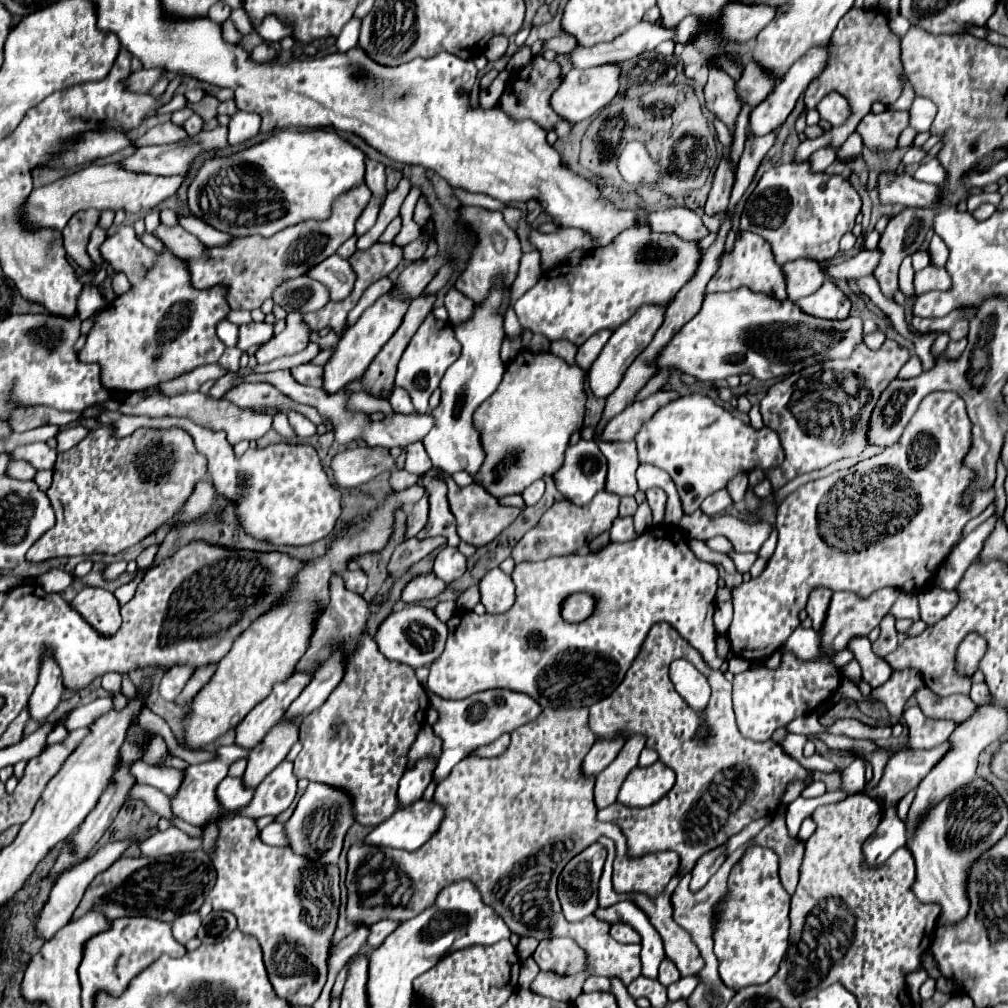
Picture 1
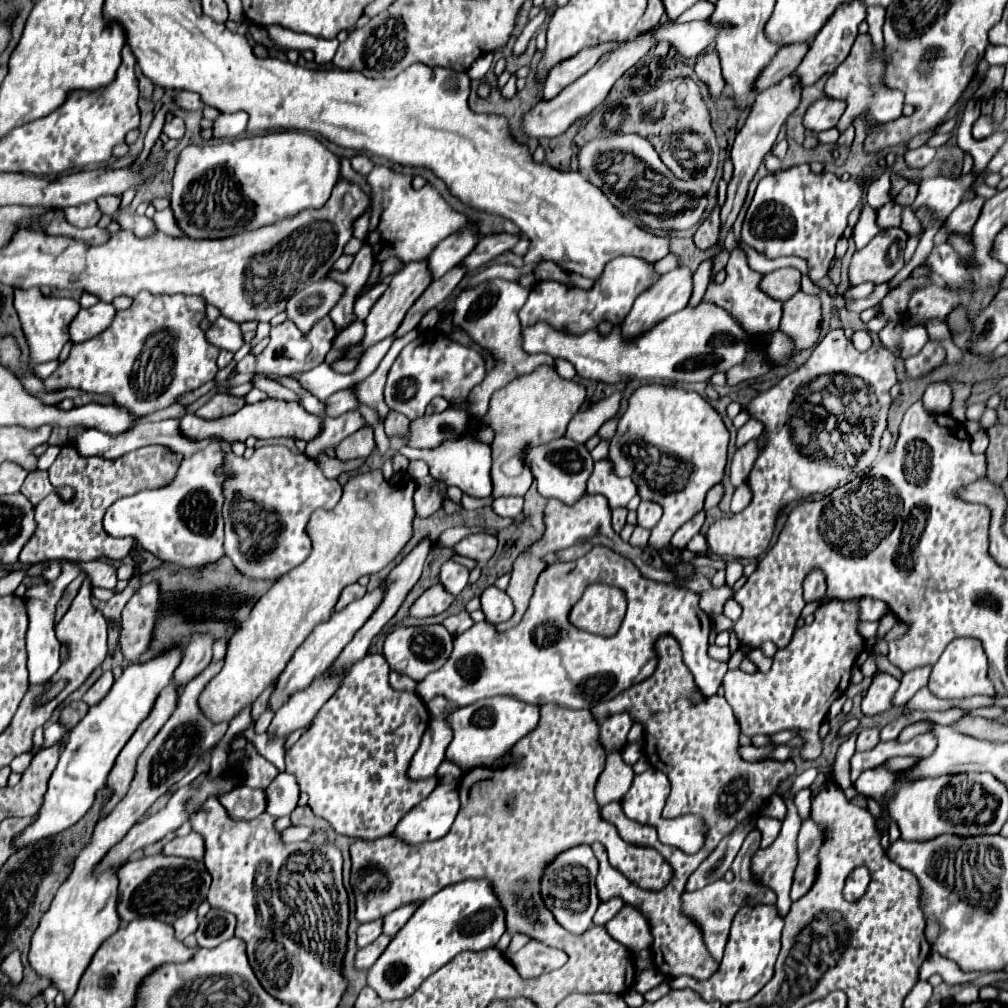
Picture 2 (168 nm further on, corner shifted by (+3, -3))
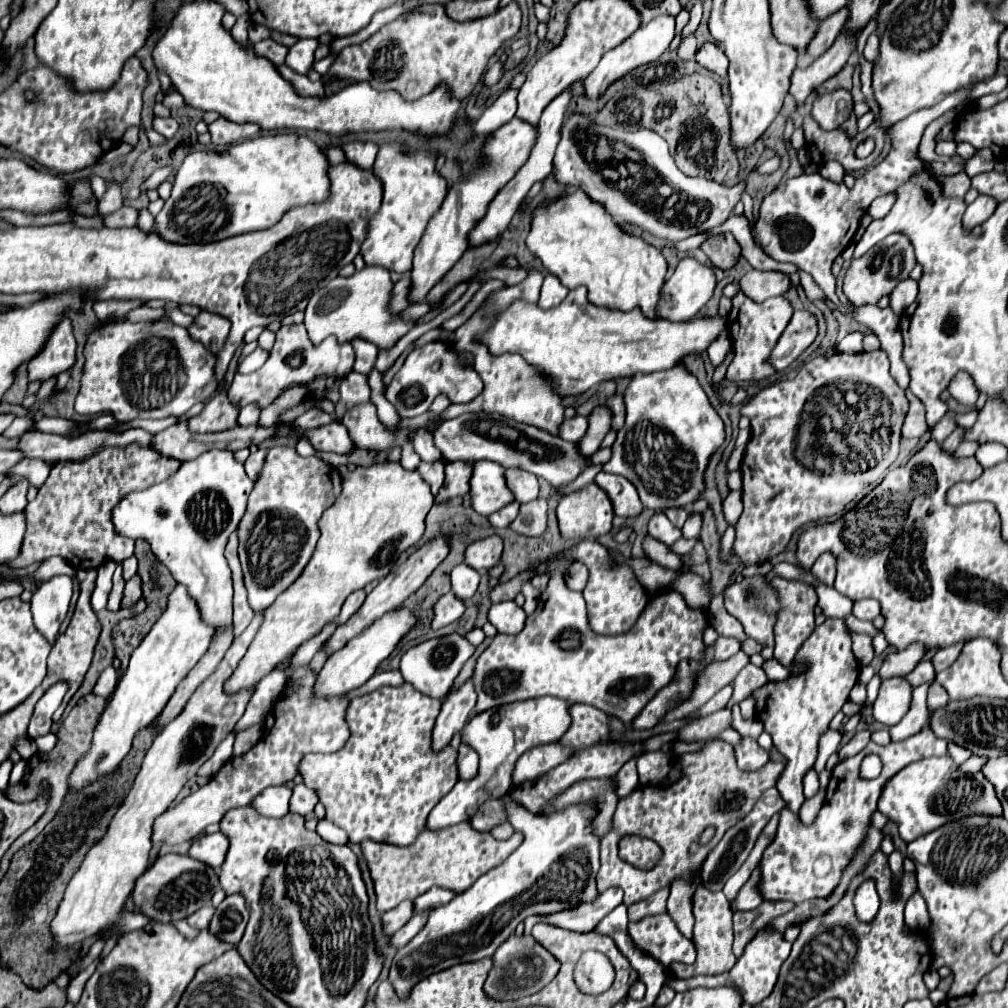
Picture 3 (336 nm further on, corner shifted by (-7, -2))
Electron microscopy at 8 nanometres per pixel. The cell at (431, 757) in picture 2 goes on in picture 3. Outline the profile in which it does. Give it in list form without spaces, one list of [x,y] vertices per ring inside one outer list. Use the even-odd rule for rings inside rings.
[[[468,680],[458,690],[450,692],[450,696],[442,702],[442,710],[436,718],[436,726],[432,732],[432,750],[442,752],[454,738],[454,734],[462,732],[466,726],[472,710],[476,706],[476,692],[472,688],[472,682]]]

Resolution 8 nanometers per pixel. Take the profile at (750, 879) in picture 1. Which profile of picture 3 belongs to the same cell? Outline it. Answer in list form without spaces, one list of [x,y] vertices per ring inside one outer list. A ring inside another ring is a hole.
[[[764,926],[762,930],[756,932],[756,938],[752,938],[746,948],[744,948],[744,954],[738,958],[738,962],[734,964],[732,970],[724,972],[724,974],[718,974],[718,976],[694,976],[694,978],[686,978],[686,980],[680,980],[680,978],[668,978],[666,986],[670,986],[672,990],[676,992],[684,992],[684,990],[692,990],[692,988],[698,988],[698,986],[706,986],[706,988],[716,988],[716,986],[730,986],[734,988],[742,1000],[750,1006],[756,1006],[760,1004],[774,988],[776,980],[778,980],[778,970],[782,966],[782,962],[788,958],[790,954],[790,944],[788,940],[784,938],[782,932],[776,932],[772,930],[770,926]]]

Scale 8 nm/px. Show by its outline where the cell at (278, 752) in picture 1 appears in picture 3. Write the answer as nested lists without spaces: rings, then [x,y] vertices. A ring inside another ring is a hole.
[[[398,608],[394,612],[388,612],[380,620],[376,620],[360,636],[356,636],[354,640],[350,640],[342,650],[338,650],[336,654],[332,654],[326,660],[324,668],[316,676],[314,696],[316,698],[334,698],[334,696],[346,694],[352,688],[362,686],[366,680],[372,678],[372,674],[380,666],[380,662],[390,656],[390,652],[394,650],[394,646],[398,644],[398,640],[412,628],[412,624],[414,624],[414,616],[410,614],[408,608]]]

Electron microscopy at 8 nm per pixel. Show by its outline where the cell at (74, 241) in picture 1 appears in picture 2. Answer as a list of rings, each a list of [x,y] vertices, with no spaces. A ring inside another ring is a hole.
[[[96,201],[78,205],[78,207],[66,207],[64,213],[66,213],[66,219],[68,219],[72,225],[76,225],[76,227],[96,225],[96,223],[100,221],[100,217],[102,217],[102,213],[100,213]]]

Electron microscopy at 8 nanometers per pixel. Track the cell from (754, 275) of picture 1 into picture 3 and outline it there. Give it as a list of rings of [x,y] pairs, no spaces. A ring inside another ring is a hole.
[[[738,290],[738,294],[732,298],[732,310],[726,316],[728,334],[732,338],[732,352],[734,352],[734,358],[728,364],[726,380],[730,380],[730,382],[764,380],[776,372],[776,370],[772,370],[770,354],[772,354],[780,334],[788,326],[792,312],[794,310],[792,310],[790,302],[783,296],[777,297],[777,299],[768,299],[758,304],[758,302],[750,300],[742,290]]]

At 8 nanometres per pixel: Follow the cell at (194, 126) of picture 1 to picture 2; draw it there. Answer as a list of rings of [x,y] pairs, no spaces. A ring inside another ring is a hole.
[[[174,117],[172,121],[166,121],[164,127],[162,127],[162,133],[166,133],[170,139],[182,139],[182,135],[186,133],[184,121],[178,119],[178,117]]]

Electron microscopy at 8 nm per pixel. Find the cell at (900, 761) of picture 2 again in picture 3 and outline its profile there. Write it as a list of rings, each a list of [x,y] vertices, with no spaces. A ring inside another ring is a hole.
[[[973,754],[965,763],[959,766],[959,770],[964,774],[975,774],[982,770],[985,762],[986,759],[984,757]]]

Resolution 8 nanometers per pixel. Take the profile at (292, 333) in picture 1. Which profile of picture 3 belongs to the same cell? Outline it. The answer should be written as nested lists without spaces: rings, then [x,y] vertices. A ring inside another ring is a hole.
[[[292,324],[292,326],[280,326],[276,332],[274,348],[270,350],[268,362],[254,370],[252,374],[240,374],[236,372],[230,388],[228,398],[236,402],[238,406],[246,406],[250,402],[258,402],[260,408],[266,408],[270,402],[274,402],[292,382],[310,382],[312,378],[320,374],[328,376],[344,376],[354,366],[354,350],[348,342],[338,342],[336,338],[326,338],[320,346],[314,346],[306,334],[304,324]]]

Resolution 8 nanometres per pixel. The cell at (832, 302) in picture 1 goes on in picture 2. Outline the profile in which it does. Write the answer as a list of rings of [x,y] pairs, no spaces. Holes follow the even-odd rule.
[[[798,291],[784,303],[780,331],[794,341],[794,353],[812,347],[820,337],[820,299]]]

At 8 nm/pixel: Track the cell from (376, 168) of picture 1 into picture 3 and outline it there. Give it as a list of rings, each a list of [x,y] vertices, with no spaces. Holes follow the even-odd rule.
[[[348,142],[348,144],[344,144],[344,152],[352,164],[370,170],[374,166],[378,146],[372,142]]]

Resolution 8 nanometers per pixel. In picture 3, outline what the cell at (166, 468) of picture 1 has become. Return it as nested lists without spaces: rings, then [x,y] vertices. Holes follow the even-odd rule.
[[[126,446],[124,450],[104,450],[96,458],[84,462],[56,462],[50,470],[48,480],[38,490],[34,502],[26,506],[28,530],[24,536],[24,546],[20,558],[10,562],[14,568],[26,568],[34,562],[42,562],[50,556],[66,558],[76,570],[78,568],[98,568],[106,560],[116,560],[118,564],[134,556],[134,540],[122,538],[112,528],[112,508],[118,498],[134,490],[150,488],[164,482],[180,468],[180,460],[162,456],[156,450],[142,446]]]

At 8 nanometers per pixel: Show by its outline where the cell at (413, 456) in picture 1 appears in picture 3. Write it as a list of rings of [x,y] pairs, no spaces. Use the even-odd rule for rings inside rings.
[[[420,462],[418,472],[430,484],[432,492],[436,494],[444,482],[444,462]]]

